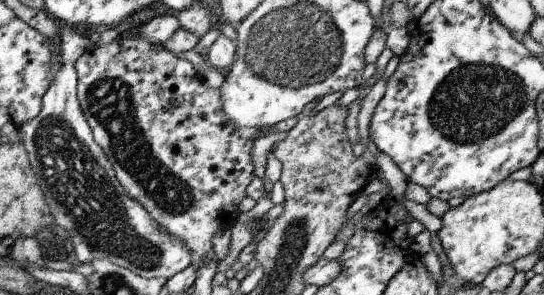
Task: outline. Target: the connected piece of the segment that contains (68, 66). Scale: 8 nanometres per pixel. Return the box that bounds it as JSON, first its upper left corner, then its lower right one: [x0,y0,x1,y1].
[21,22,192,278]

